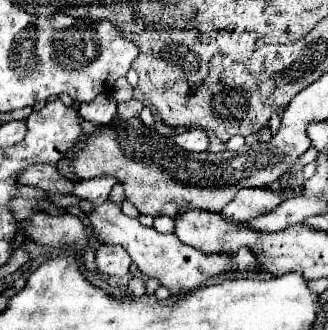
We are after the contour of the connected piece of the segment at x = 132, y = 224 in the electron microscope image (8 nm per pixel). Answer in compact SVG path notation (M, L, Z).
M109 200L103 202L101 206L95 206L95 210L89 214L89 220L91 220L91 226L97 232L101 232L101 242L123 246L129 252L129 256L133 258L133 262L139 266L139 270L145 276L159 280L159 284L165 286L171 292L171 296L179 296L179 294L197 290L209 278L219 276L223 272L259 272L259 262L255 262L255 254L251 254L251 250L247 250L247 248L237 250L235 256L203 254L201 250L179 242L179 238L175 234L159 234L155 228L141 226L137 218L125 216L121 212L121 208Z

